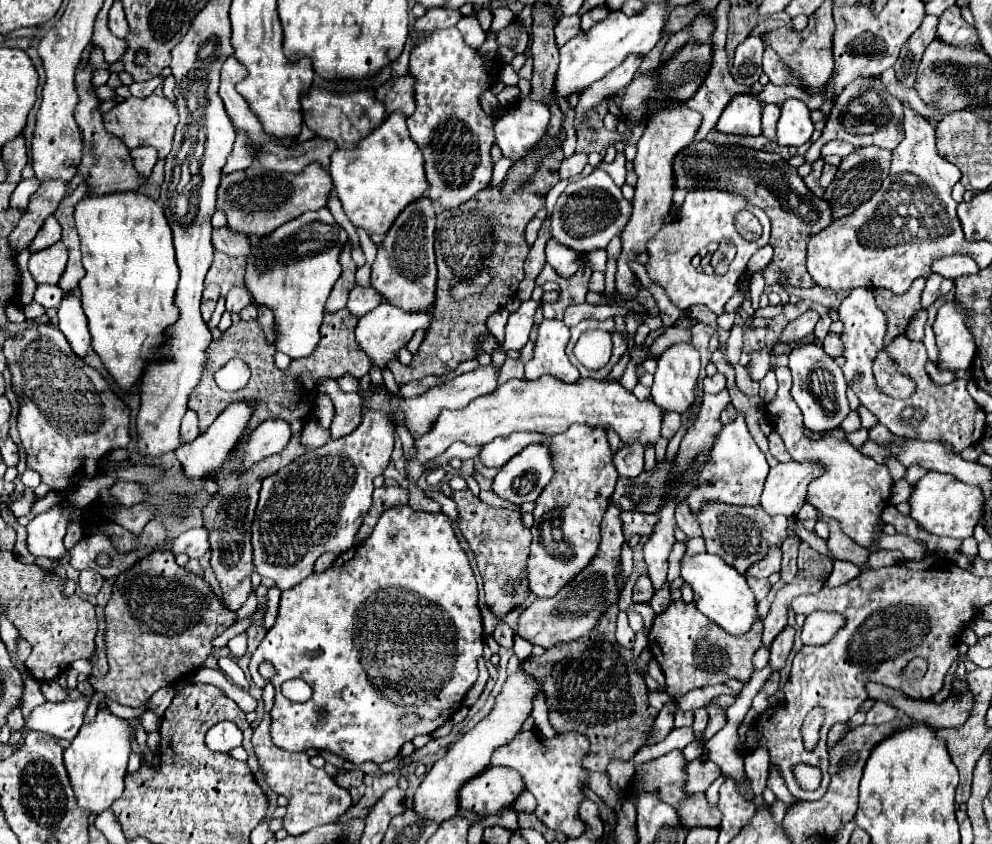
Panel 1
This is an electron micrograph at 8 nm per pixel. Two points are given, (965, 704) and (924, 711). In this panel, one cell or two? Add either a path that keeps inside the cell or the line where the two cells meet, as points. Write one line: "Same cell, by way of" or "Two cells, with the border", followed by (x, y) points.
Same cell, by way of (934, 715)

